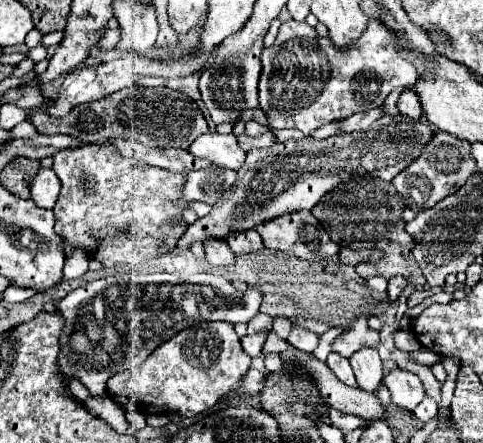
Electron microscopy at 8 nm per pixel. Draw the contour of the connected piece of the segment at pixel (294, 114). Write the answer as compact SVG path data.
M283 21L277 41L273 47L263 51L263 73L259 81L259 105L269 117L269 127L273 129L299 129L309 135L313 129L351 117L361 111L375 109L383 105L389 93L397 87L413 87L417 81L417 69L411 61L403 59L395 47L395 35L385 29L379 21L369 21L365 33L349 49L337 49L329 37L321 37L315 27L299 21Z

